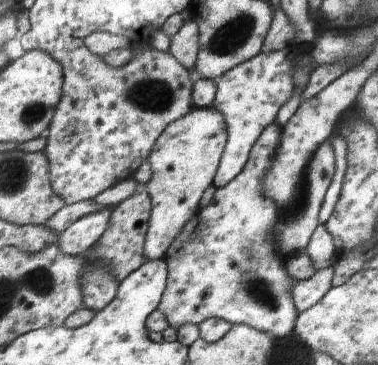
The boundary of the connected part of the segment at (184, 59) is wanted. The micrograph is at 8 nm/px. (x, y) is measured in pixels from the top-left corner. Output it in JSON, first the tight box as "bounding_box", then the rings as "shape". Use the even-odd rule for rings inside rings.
{"bounding_box":[169,20,199,71],"shape":[[[190,20],[172,37],[169,52],[189,71],[194,70],[199,48],[198,25]]]}

